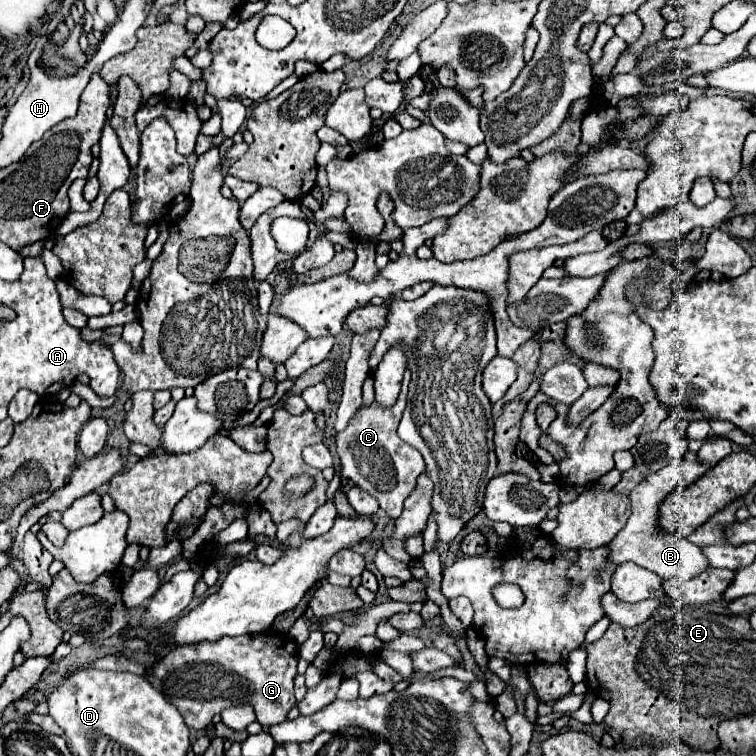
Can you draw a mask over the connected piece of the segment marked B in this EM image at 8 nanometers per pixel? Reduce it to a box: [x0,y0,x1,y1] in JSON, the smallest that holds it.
[607,459,709,581]

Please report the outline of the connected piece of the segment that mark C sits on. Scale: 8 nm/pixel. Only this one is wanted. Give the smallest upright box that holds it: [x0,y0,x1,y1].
[337,371,425,519]

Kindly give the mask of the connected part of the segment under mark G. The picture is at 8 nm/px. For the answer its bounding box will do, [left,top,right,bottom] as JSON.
[149,631,297,729]

